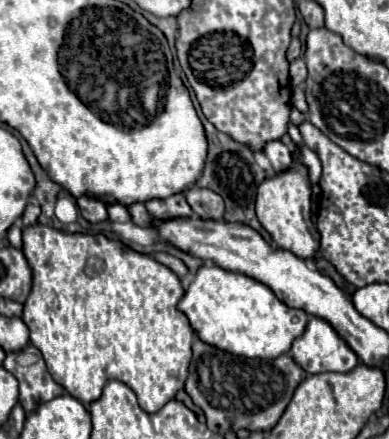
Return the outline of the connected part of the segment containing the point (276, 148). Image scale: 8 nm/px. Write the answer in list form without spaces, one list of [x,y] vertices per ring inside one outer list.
[[[272,140],[264,144],[264,154],[268,156],[268,160],[272,162],[272,168],[276,172],[286,170],[292,164],[292,154],[288,150],[288,146],[284,146],[280,140]]]

